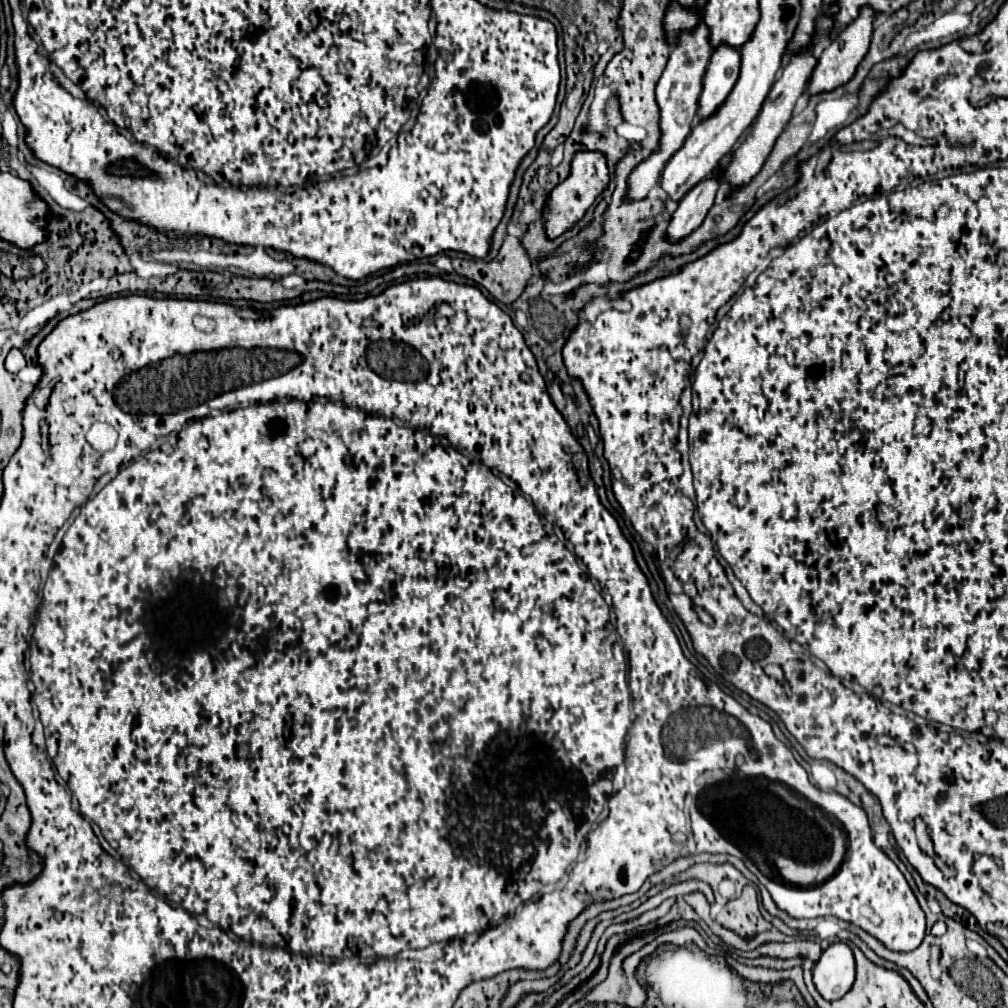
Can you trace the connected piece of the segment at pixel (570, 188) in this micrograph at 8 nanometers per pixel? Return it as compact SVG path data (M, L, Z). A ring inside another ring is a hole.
M579 152L573 158L571 164L571 176L553 188L549 196L549 206L545 210L545 226L547 226L547 236L555 238L569 230L577 220L583 218L585 210L595 202L595 196L599 196L609 184L609 170L605 164L605 156L599 152Z

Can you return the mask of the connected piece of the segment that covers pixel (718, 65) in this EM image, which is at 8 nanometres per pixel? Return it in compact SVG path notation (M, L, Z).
M717 48L711 54L711 62L707 66L703 78L703 90L699 96L699 116L701 120L713 116L719 106L727 100L739 78L741 56L735 48Z

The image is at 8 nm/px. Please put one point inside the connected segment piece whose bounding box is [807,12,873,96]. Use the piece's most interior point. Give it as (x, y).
(836, 66)

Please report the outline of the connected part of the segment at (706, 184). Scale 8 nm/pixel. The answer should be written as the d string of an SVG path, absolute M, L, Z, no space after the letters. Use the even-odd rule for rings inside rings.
M719 176L711 180L703 180L701 184L697 184L697 188L691 188L683 196L683 200L679 202L679 208L675 210L667 226L665 238L669 242L681 242L701 226L709 208L713 206L717 188L719 188Z

